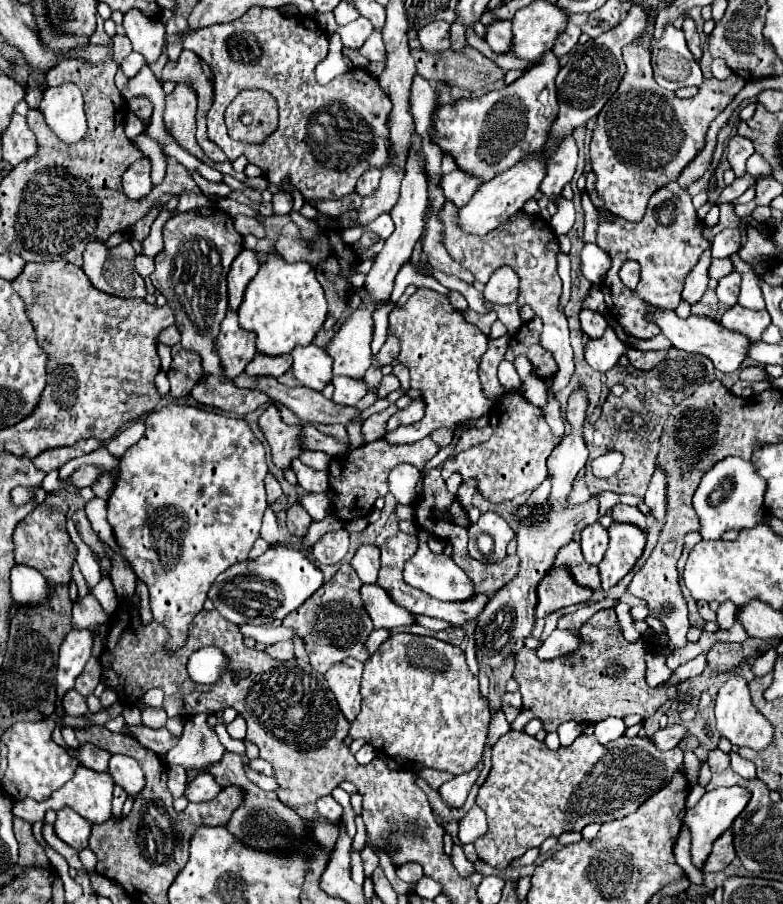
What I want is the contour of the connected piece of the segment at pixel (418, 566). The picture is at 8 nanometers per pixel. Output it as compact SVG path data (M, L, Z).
M418 528L418 549L413 558L409 558L405 562L405 570L403 570L403 580L417 588L417 590L423 590L427 592L429 596L437 598L437 600L449 600L449 602L465 602L465 600L471 600L475 596L475 588L473 588L473 582L469 580L469 576L445 554L441 556L435 556L429 548L427 548L427 541L430 537L430 533L425 529Z

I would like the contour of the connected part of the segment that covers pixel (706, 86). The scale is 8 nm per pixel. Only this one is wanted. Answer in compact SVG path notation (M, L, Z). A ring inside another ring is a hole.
M655 18L649 22L639 42L631 42L631 46L623 48L627 72L623 82L619 82L619 90L597 114L589 144L591 164L597 176L597 196L605 202L605 210L629 222L639 222L653 192L677 180L683 168L703 150L709 124L745 86L743 78L731 74L725 80L705 80L699 88L699 94L689 100L681 100L671 90L663 90L653 78L649 62L653 24Z

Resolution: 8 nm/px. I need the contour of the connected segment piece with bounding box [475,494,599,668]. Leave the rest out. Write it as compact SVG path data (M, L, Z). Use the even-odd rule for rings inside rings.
M593 494L585 504L569 506L565 510L557 508L543 514L543 518L533 518L533 522L519 526L517 530L517 556L521 558L521 568L517 578L503 586L483 608L477 618L475 644L477 660L481 668L499 668L507 654L515 654L523 648L523 640L531 634L535 624L537 606L537 586L553 564L553 558L561 546L571 542L573 534L599 518L599 498Z

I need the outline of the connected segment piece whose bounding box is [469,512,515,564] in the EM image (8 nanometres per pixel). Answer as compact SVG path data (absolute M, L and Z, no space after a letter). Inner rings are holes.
M485 512L481 514L481 518L477 520L477 524L473 524L469 528L469 554L471 558L475 560L481 560L485 564L491 564L491 562L499 562L507 556L507 544L509 540L513 540L515 532L511 530L511 526L495 512ZM479 534L489 534L493 538L493 552L489 556L483 556L479 550L477 550L477 536Z

